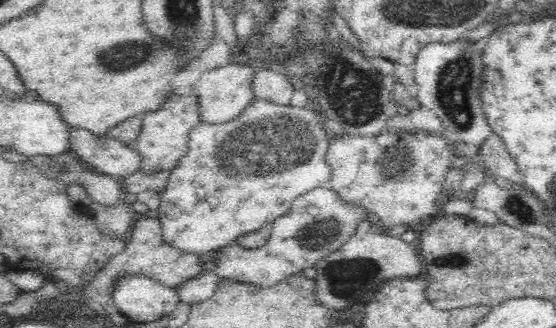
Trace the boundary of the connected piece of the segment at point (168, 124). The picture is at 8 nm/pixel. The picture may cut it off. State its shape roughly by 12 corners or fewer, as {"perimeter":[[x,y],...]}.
{"perimeter":[[196,94],[143,113],[131,145],[148,174],[174,170],[198,123]]}

